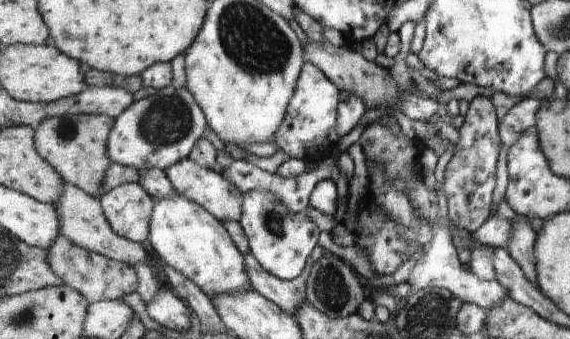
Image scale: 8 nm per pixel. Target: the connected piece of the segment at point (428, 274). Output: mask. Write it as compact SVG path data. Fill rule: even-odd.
M436 191L438 204L437 220L431 225L433 236L425 246L425 256L419 258L408 279L412 290L424 289L425 287L448 290L455 298L462 303L473 303L483 310L491 311L497 307L503 299L506 299L508 292L503 285L495 278L490 281L479 280L470 270L463 270L462 263L457 258L459 250L453 244L450 235L450 218L448 217L448 202L443 192Z

